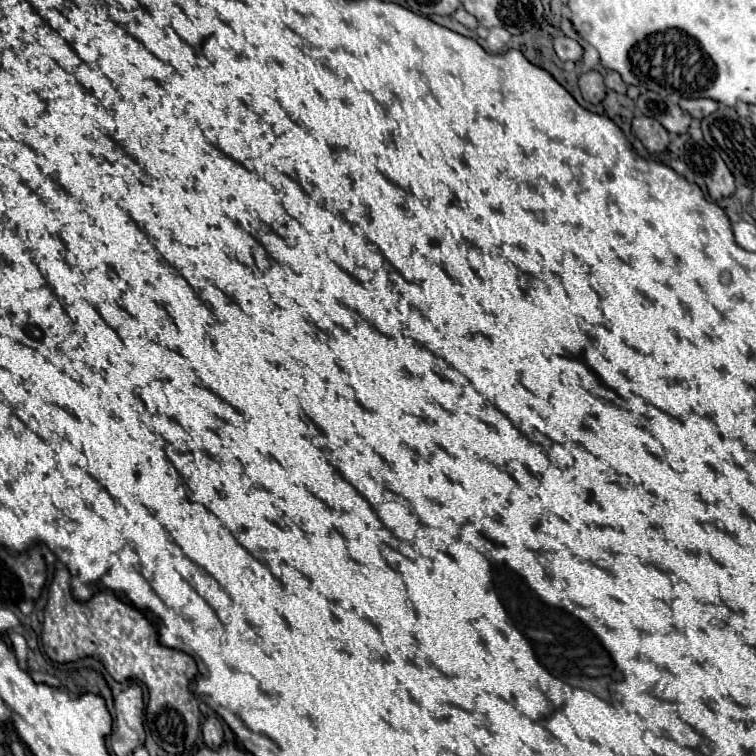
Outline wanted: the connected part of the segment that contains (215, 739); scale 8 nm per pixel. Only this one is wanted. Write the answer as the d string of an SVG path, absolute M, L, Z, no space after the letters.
M207 718L203 724L203 740L211 750L217 750L223 744L223 726L219 718Z

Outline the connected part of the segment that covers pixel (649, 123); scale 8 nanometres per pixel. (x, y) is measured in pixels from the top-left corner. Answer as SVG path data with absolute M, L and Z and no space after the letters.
M637 116L633 118L631 128L649 152L663 152L669 146L669 132L665 132L665 128L653 118Z

